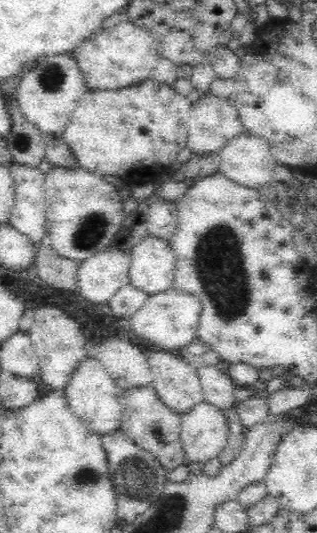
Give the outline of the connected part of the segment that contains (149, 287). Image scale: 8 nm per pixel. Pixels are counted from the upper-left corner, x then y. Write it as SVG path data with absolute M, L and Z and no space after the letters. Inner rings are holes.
M145 236L127 252L129 270L126 285L147 295L170 288L173 254L167 243L153 236Z

